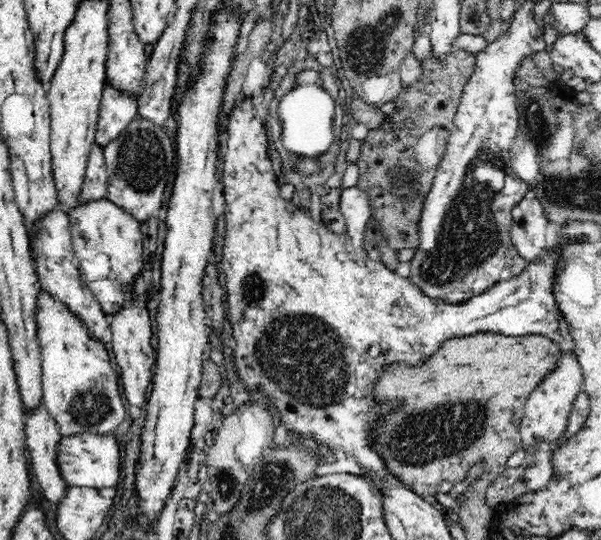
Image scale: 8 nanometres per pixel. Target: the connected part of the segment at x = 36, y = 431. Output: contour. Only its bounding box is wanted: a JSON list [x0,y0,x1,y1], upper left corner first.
[25,404,69,508]

